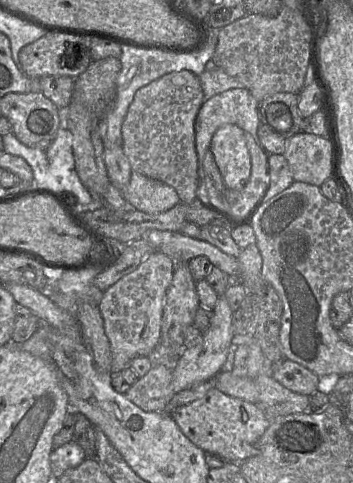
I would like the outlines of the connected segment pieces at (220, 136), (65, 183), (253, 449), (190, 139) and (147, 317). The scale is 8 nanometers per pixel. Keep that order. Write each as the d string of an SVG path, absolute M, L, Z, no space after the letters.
M233 124L222 125L210 145L223 182L228 189L243 189L251 174L251 158L245 131Z
M61 125L59 127L53 142L48 148L43 150L24 145L13 133L1 137L3 151L7 154L23 158L31 167L33 172L33 186L67 192L75 199L77 207L93 203L88 189L82 184L76 173L72 151L72 134L65 126Z
M216 387L202 398L176 409L172 417L195 446L237 464L258 454L258 442L271 423L260 405L228 396Z
M188 70L167 73L138 89L122 123L122 148L131 170L173 187L180 202L191 204L197 200L198 159L195 143L195 121L204 102L198 76Z
M154 252L139 266L106 291L98 305L112 353L111 372L123 370L132 359L150 356L160 342L164 299L172 282L176 262L162 252Z

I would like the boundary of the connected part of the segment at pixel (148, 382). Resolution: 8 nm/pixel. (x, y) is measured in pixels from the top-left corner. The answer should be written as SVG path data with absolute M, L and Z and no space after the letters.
M154 364L142 378L134 382L125 396L145 412L164 413L173 397L172 368Z

